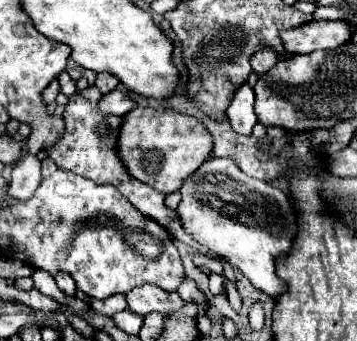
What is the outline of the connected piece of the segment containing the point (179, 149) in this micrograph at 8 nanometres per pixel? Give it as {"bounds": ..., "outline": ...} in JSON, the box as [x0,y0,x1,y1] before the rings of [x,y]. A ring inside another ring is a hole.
{"bounds":[118,107,212,195],"outline":[[[164,107],[132,109],[122,121],[118,137],[120,157],[124,159],[130,175],[166,195],[182,187],[184,179],[210,157],[212,147],[210,131],[196,117]]]}

